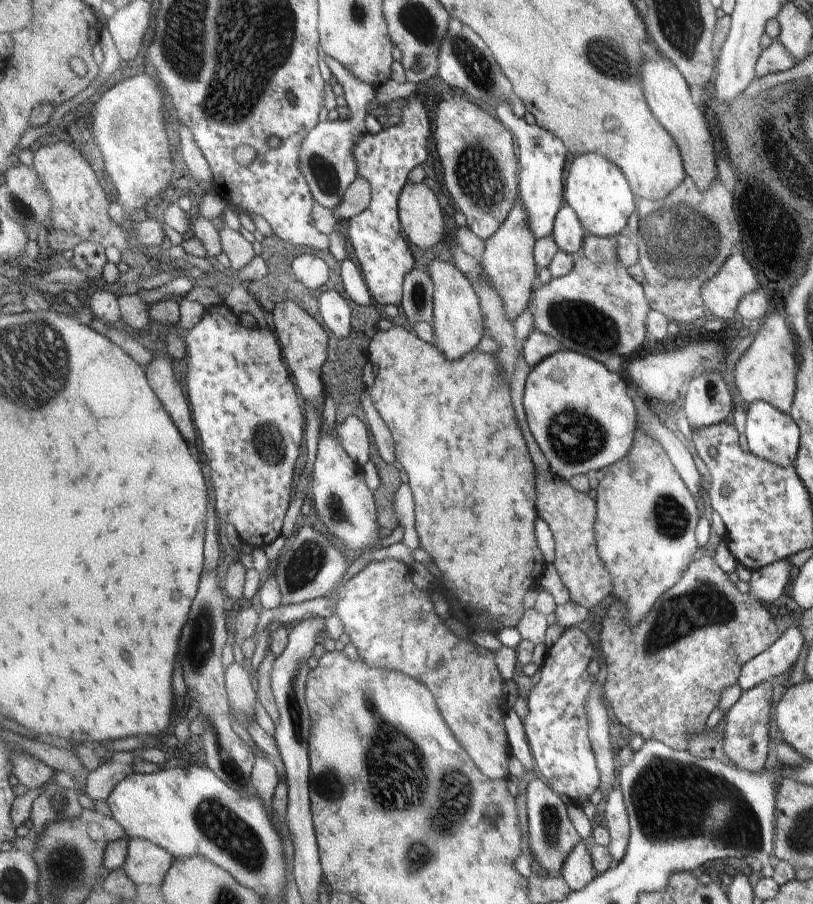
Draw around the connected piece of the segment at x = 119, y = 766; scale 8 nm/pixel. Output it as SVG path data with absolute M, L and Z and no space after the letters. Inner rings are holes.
M133 752L114 754L111 761L90 773L86 794L93 800L107 801L118 783L128 779L136 772L134 764L140 760Z

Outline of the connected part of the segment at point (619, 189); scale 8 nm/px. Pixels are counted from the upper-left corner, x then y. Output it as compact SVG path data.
M588 153L573 160L566 184L566 204L578 212L582 224L592 235L618 237L622 234L628 228L632 214L639 210L637 199L629 177L607 156Z

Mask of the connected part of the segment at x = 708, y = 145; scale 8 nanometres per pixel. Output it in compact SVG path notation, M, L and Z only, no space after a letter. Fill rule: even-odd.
M664 54L662 56L664 58L660 62L646 62L644 72L642 72L649 105L657 114L658 120L661 120L674 140L677 140L682 156L685 158L686 170L695 180L702 195L716 180L716 154L712 146L712 134L706 126L704 114L698 110L698 104L694 102L691 86L685 73L670 57Z

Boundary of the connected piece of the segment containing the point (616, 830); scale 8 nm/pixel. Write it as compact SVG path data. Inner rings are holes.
M621 786L613 788L605 804L607 826L612 835L610 846L616 862L621 863L631 846L631 816L627 807L627 800Z

